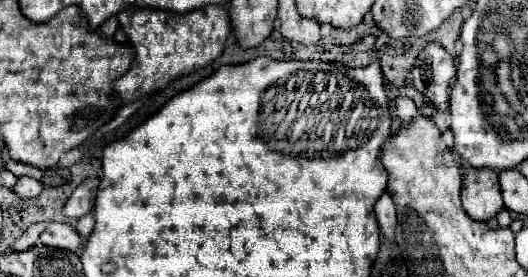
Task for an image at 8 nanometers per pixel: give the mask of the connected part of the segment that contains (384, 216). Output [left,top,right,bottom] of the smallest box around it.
[376,193,396,241]

